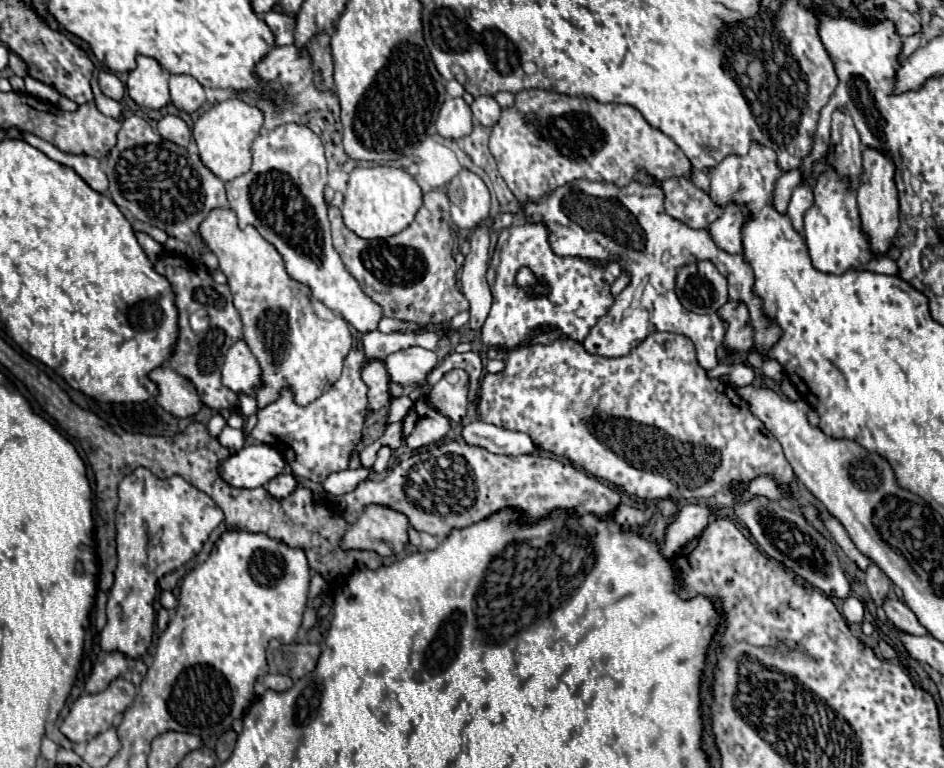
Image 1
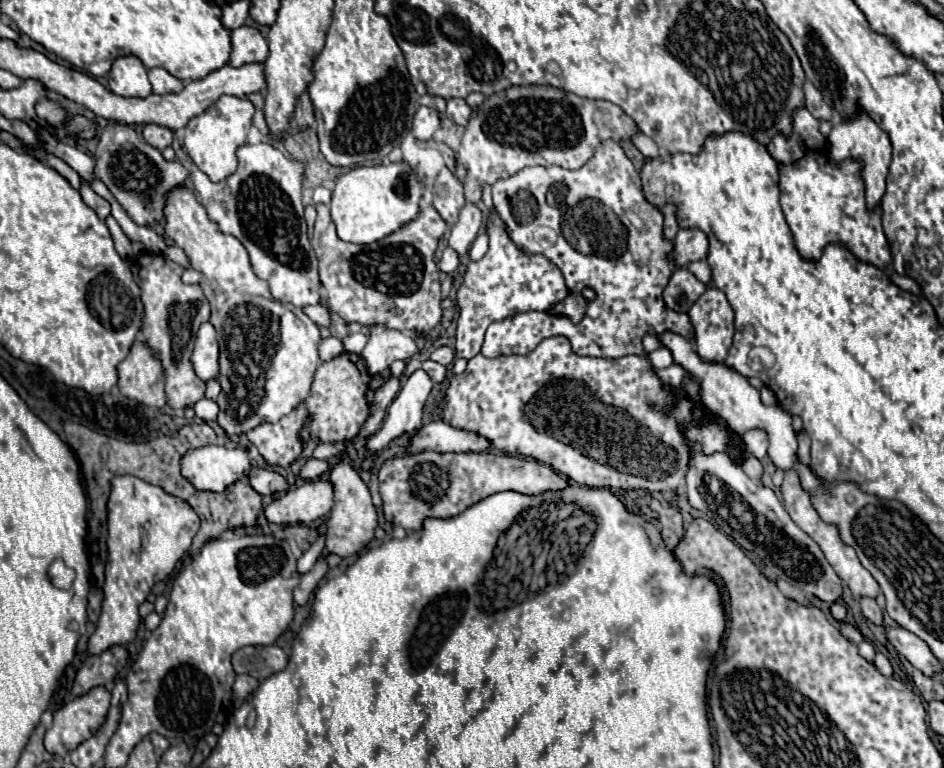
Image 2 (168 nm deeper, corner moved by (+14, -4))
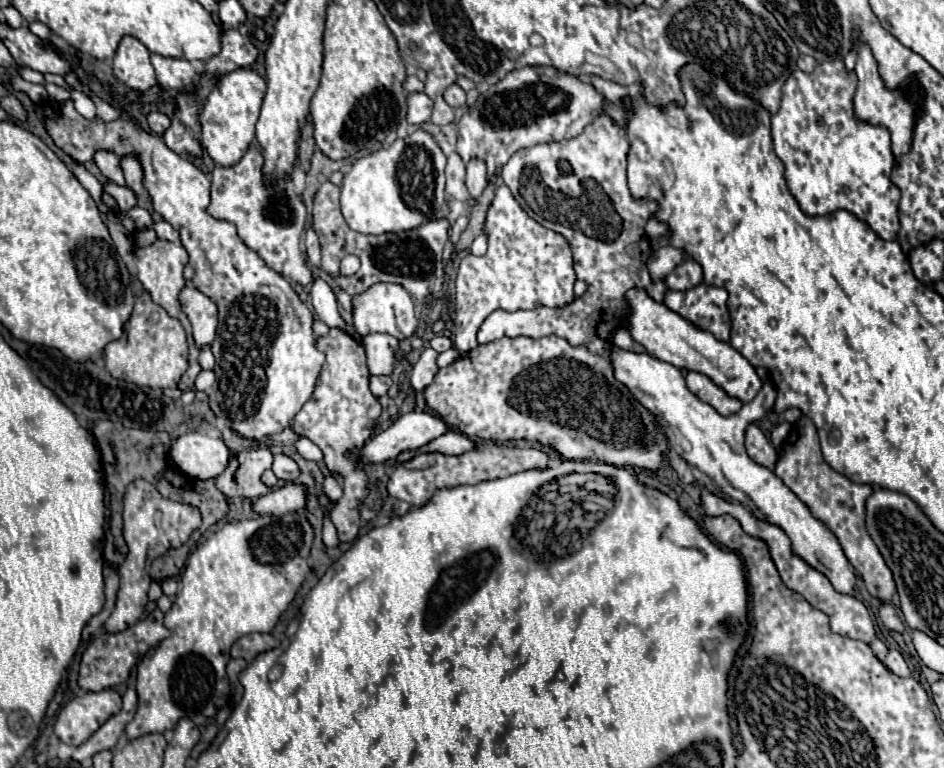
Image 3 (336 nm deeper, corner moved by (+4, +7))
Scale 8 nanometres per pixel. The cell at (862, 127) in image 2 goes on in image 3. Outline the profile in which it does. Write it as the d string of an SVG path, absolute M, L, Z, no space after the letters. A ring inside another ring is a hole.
M860 46L858 50L858 60L856 60L856 76L858 76L858 88L854 94L854 114L860 122L868 122L872 126L884 126L890 130L892 136L892 154L894 156L902 156L906 154L906 150L910 148L910 140L912 140L912 130L914 130L914 114L916 114L916 106L922 98L920 92L910 94L908 98L900 92L894 90L890 92L884 84L882 78L878 74L878 66L876 60L870 52L868 46Z

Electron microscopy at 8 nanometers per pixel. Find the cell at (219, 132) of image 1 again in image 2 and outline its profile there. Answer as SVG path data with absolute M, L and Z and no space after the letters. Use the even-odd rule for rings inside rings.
M222 95L214 105L210 105L202 115L190 119L184 127L184 147L192 161L198 165L202 173L206 173L212 181L224 181L228 175L236 171L238 157L236 149L246 143L248 129L252 125L254 105L246 97Z

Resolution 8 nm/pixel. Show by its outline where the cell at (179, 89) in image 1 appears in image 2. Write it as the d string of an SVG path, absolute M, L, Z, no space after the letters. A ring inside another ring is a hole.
M148 69L148 79L152 83L152 91L158 95L180 93L184 87L184 83L174 75L170 75L166 69Z

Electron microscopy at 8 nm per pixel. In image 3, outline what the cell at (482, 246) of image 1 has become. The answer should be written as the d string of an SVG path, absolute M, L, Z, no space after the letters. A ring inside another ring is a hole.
M470 160L470 164L466 166L466 188L470 192L468 204L470 208L474 208L486 188L486 164L482 164L482 160Z

